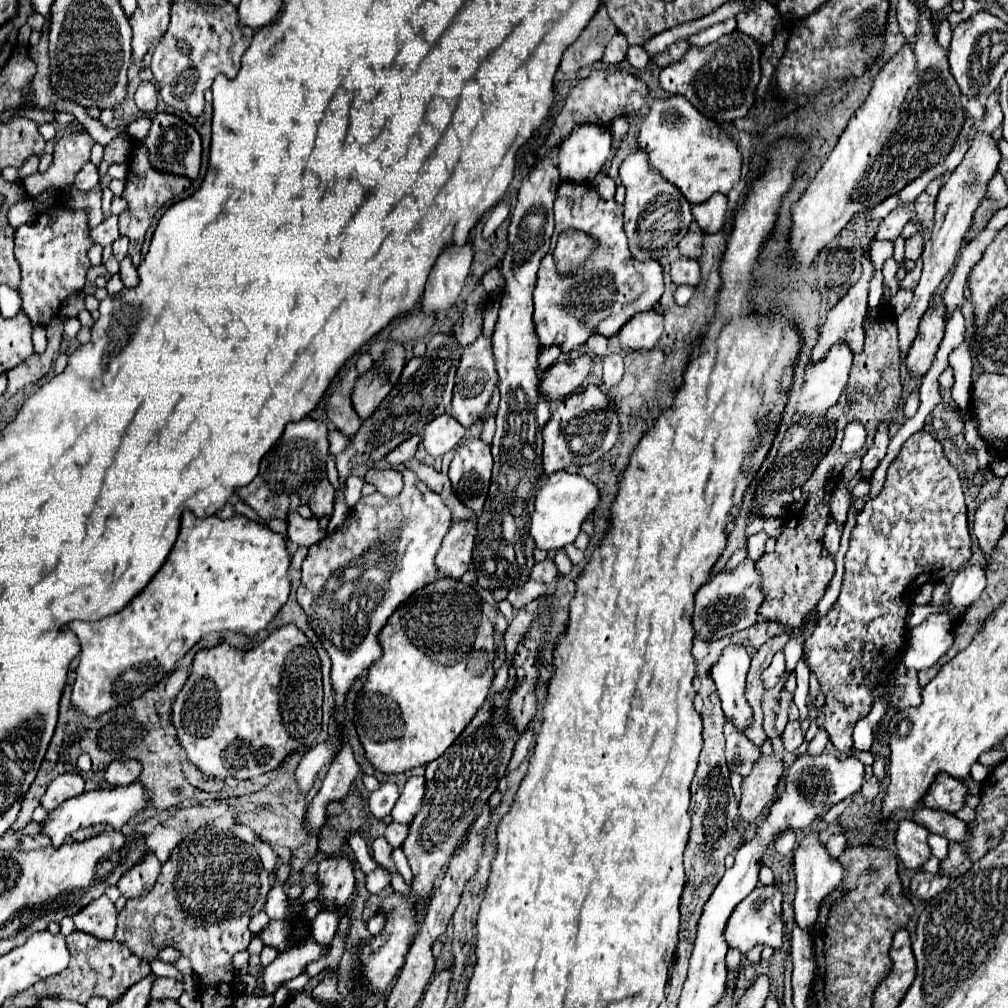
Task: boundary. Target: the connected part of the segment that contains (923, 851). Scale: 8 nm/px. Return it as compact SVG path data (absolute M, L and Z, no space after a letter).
M911 819L897 821L895 847L897 847L897 857L905 865L905 869L919 871L919 867L931 857L927 835L929 831L925 827L919 827Z

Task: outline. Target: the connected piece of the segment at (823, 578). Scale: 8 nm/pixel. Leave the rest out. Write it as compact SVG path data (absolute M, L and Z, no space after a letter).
M811 475L811 479L803 485L803 497L801 501L795 501L793 505L793 513L791 517L797 519L797 527L795 527L795 533L783 533L777 543L775 543L775 551L773 553L765 553L758 561L757 567L763 575L763 591L765 591L765 601L763 601L763 607L759 609L761 617L769 619L769 621L777 621L785 627L791 627L791 629L797 629L805 615L819 603L819 599L823 597L823 591L825 591L825 585L831 581L833 573L835 573L835 563L829 559L829 557L823 557L821 555L821 549L823 549L823 533L825 533L825 527L827 527L827 519L829 519L829 497L831 493L817 493L819 481L821 477L815 477Z

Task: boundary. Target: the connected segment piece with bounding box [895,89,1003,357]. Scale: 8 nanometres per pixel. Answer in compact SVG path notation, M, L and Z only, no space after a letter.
M999 89L995 93L991 93L985 101L985 115L981 121L975 121L974 127L977 129L975 139L971 143L971 149L967 151L965 159L961 161L961 165L951 173L951 177L947 179L947 183L941 187L937 203L935 203L935 227L933 227L933 237L927 241L925 251L923 251L923 273L921 273L921 281L915 289L913 301L911 305L895 319L897 321L897 329L899 329L899 347L903 357L907 355L915 335L917 335L917 327L919 321L923 317L923 313L929 309L929 301L933 297L933 293L937 291L939 283L943 281L943 277L949 273L951 265L957 259L957 253L961 251L963 245L963 235L967 233L967 227L971 225L971 215L975 213L975 207L979 207L979 199L983 199L983 195L987 193L987 183L991 179L991 175L995 175L999 161L1001 161L1001 151L997 147L997 141L993 139L995 128L1003 122L1003 111L999 107Z

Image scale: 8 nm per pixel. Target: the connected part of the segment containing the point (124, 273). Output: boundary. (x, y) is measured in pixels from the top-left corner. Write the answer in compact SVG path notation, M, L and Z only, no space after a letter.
M129 257L121 261L121 271L119 271L119 277L121 277L121 281L123 281L123 285L125 285L127 289L131 289L131 287L135 287L135 285L139 283L137 269L133 267L133 263L131 263L131 259L129 259Z

